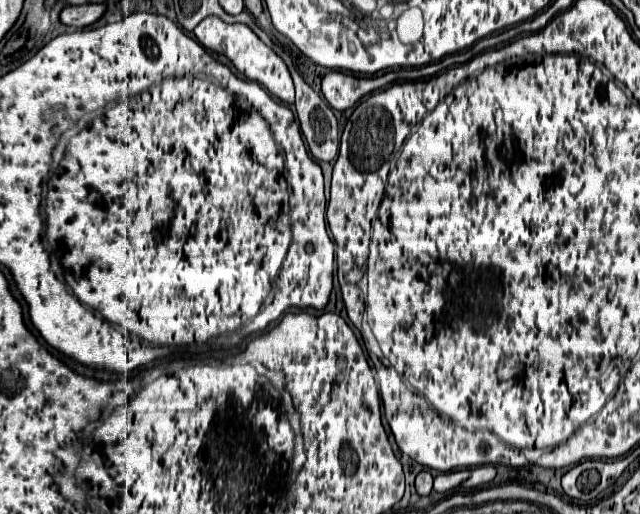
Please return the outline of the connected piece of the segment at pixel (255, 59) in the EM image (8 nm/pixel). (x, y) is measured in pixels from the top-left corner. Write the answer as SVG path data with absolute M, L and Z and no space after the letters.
M210 15L198 23L198 27L194 29L194 35L206 49L226 55L242 75L246 75L252 81L258 81L268 93L272 93L274 97L278 97L280 101L284 101L288 105L294 103L294 83L292 83L286 63L282 61L280 55L274 53L274 49L264 45L248 25L242 25L242 23L228 25L220 17Z

